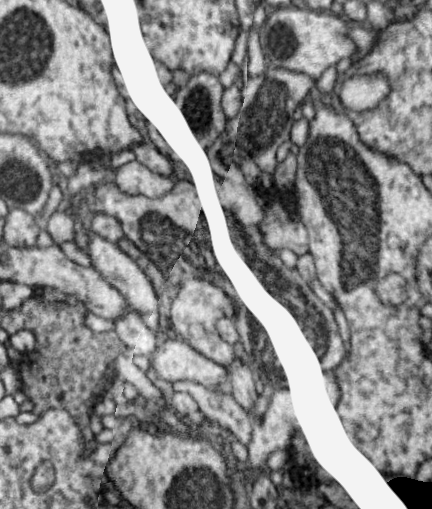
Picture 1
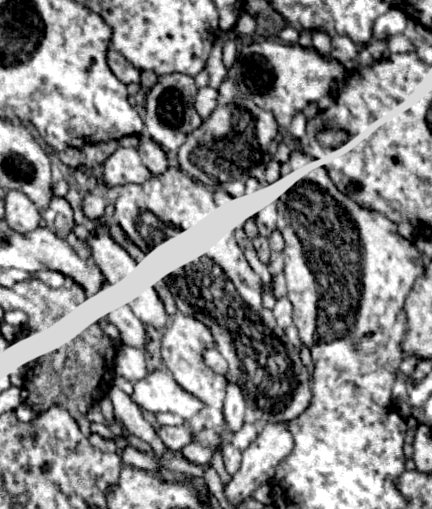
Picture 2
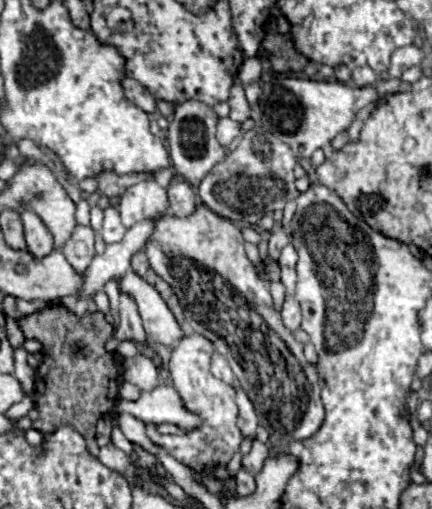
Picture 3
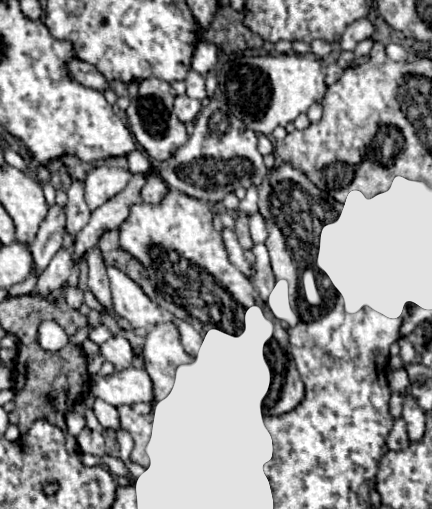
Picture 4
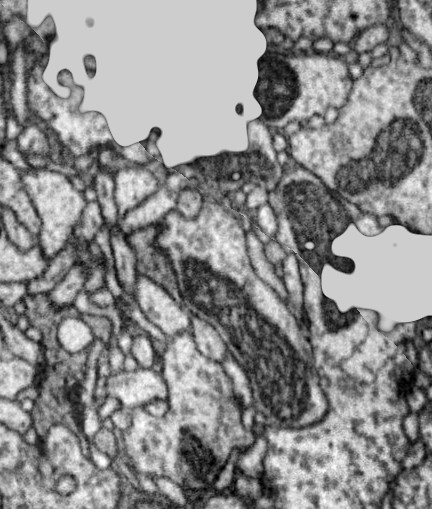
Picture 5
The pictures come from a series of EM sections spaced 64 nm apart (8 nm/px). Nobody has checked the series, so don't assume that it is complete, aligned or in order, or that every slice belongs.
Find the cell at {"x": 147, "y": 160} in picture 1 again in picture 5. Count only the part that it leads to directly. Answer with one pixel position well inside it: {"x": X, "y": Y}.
{"x": 190, "y": 200}

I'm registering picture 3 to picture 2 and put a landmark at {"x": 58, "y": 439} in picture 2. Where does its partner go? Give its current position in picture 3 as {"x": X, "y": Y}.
{"x": 68, "y": 454}

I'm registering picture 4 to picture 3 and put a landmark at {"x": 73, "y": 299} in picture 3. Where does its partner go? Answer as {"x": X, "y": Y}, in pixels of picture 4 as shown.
{"x": 43, "y": 287}

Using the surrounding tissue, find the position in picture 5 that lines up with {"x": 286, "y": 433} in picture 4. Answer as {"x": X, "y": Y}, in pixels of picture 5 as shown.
{"x": 302, "y": 445}

